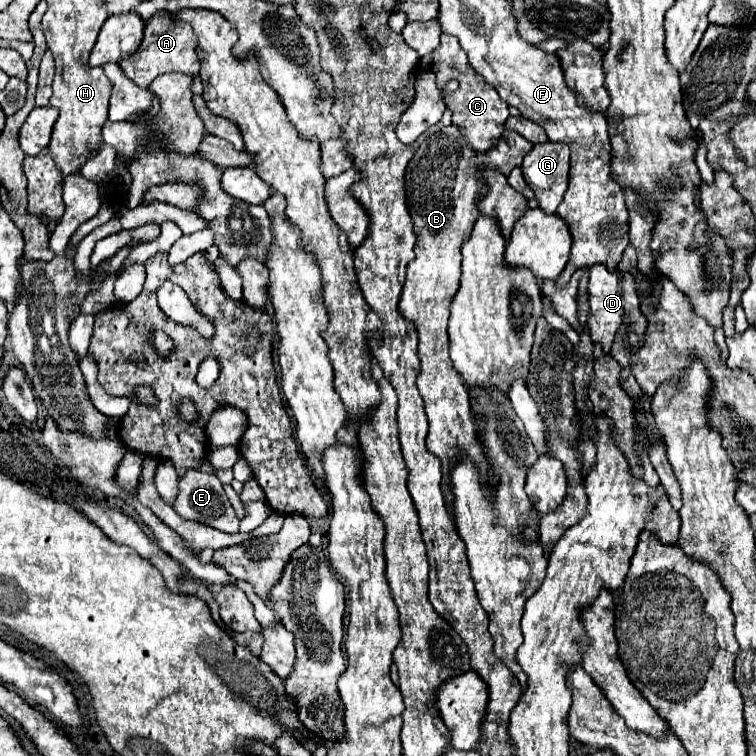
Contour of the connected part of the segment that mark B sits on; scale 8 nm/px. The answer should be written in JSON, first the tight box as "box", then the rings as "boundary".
{"box":[398,126,532,518],"boundary":[[[446,126],[442,132],[430,134],[416,150],[414,158],[408,162],[406,168],[406,202],[408,202],[408,210],[412,216],[412,224],[414,224],[414,234],[416,234],[416,244],[414,244],[414,254],[416,258],[408,264],[408,274],[406,274],[406,282],[404,282],[404,290],[398,302],[398,310],[402,312],[404,318],[412,320],[418,332],[418,356],[420,356],[420,374],[416,380],[418,392],[424,400],[424,408],[426,408],[426,416],[428,416],[428,450],[440,458],[442,462],[442,492],[444,492],[444,500],[446,500],[446,508],[448,514],[454,518],[454,508],[452,508],[452,486],[450,486],[450,470],[456,466],[456,462],[460,460],[460,456],[468,456],[472,462],[476,462],[478,470],[484,468],[484,454],[482,448],[478,446],[476,434],[474,434],[474,418],[470,412],[470,402],[468,402],[468,392],[462,384],[460,374],[454,370],[450,356],[448,356],[448,334],[446,334],[446,322],[450,316],[450,302],[454,298],[454,290],[458,290],[458,282],[460,282],[460,274],[462,274],[462,242],[466,240],[466,234],[470,234],[470,226],[474,226],[474,222],[478,220],[478,210],[476,210],[476,196],[482,194],[482,184],[476,180],[476,170],[480,168],[494,168],[498,172],[502,172],[504,176],[508,176],[516,166],[522,164],[524,154],[532,148],[532,144],[522,138],[516,132],[506,130],[502,134],[502,138],[498,140],[498,144],[488,150],[486,154],[474,154],[474,150],[470,150],[458,128],[456,126]]]}

